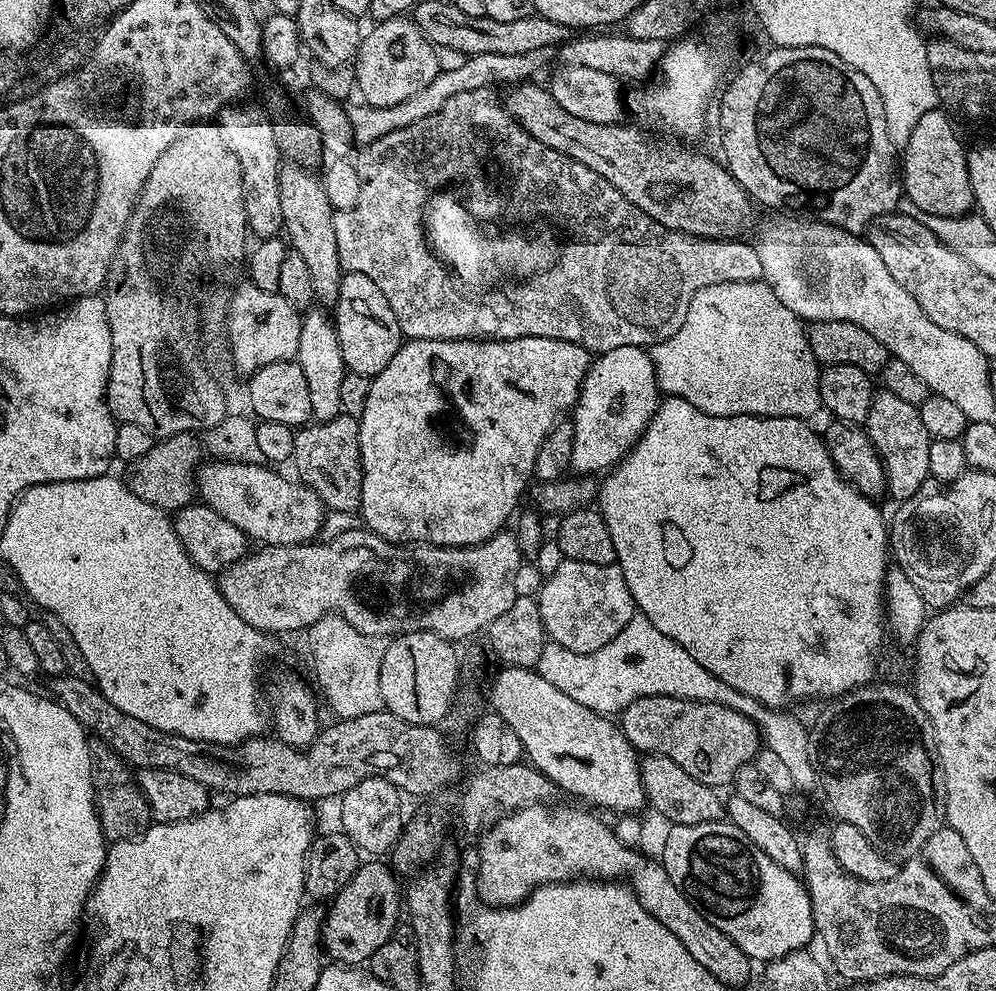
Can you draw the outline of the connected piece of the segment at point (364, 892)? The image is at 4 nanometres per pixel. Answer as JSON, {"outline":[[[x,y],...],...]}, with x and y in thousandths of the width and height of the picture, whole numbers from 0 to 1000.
{"outline":[[[362,871],[355,886],[351,886],[351,890],[347,890],[347,894],[343,894],[341,901],[333,905],[328,913],[323,948],[325,960],[330,970],[354,975],[364,974],[376,963],[376,959],[380,959],[380,955],[395,948],[397,940],[394,939],[397,938],[398,931],[401,928],[403,931],[404,928],[404,892],[402,896],[401,890],[398,889],[400,887],[399,881],[389,871],[387,872]]]}

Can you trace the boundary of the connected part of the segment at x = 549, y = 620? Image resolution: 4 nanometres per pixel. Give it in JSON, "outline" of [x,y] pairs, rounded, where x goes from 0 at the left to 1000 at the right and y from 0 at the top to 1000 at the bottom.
{"outline":[[[566,564],[560,575],[549,581],[545,588],[540,604],[549,645],[573,658],[592,660],[604,656],[604,652],[620,641],[637,620],[633,591],[629,591],[629,583],[619,568],[597,569]]]}

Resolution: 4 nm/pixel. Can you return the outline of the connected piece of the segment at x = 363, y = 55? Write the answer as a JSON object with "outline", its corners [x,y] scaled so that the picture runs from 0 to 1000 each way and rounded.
{"outline":[[[397,16],[395,20],[383,20],[378,28],[368,29],[362,39],[361,48],[355,58],[357,71],[357,88],[364,104],[387,109],[400,107],[400,103],[408,103],[420,91],[432,87],[442,74],[438,45],[434,44],[418,24],[417,19]]]}

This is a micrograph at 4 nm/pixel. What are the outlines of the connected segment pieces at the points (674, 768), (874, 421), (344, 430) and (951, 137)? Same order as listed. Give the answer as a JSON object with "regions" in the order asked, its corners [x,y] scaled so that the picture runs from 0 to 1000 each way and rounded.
{"regions":[[[[665,761],[648,762],[643,767],[643,784],[650,814],[652,816],[655,814],[661,822],[668,823],[672,832],[697,834],[705,829],[728,826],[728,804],[726,802],[723,804],[719,800],[722,798],[716,792],[706,791],[693,785],[693,781],[689,781],[689,777],[685,777],[685,773],[681,773],[681,769],[673,769],[673,765],[669,765]]],[[[887,394],[881,395],[876,402],[869,435],[888,468],[891,499],[896,499],[900,507],[912,505],[934,483],[932,475],[936,441],[932,439],[930,430],[926,430],[923,411],[910,406],[910,402],[902,402]]],[[[339,419],[331,425],[310,426],[297,436],[295,454],[300,483],[319,498],[326,514],[356,518],[363,503],[361,426],[356,420]]],[[[943,108],[935,109],[926,117],[922,127],[918,127],[918,135],[914,135],[912,144],[906,149],[906,194],[916,201],[920,210],[925,210],[928,218],[971,218],[977,213],[978,199],[976,185],[972,175],[972,153],[966,142],[960,138],[956,130],[953,114]]]]}

